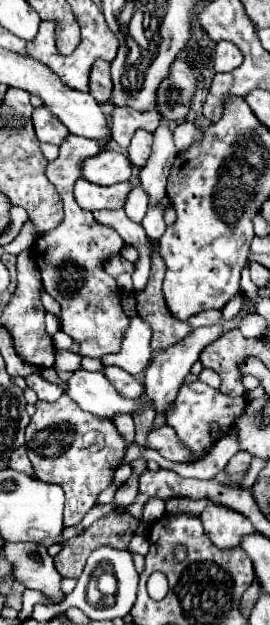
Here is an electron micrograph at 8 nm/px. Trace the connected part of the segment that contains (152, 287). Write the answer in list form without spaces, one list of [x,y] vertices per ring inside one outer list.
[[[154,240],[150,280],[142,292],[134,292],[134,298],[138,304],[138,316],[152,328],[152,348],[164,350],[182,340],[192,328],[186,322],[174,318],[174,314],[166,308],[162,296],[162,280],[165,277],[166,265],[158,256],[158,248],[158,241]]]

